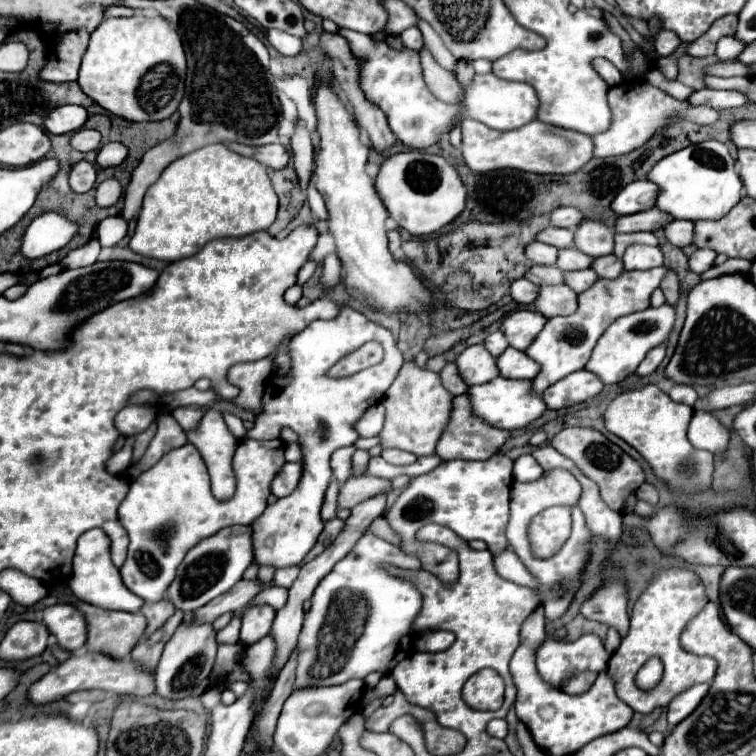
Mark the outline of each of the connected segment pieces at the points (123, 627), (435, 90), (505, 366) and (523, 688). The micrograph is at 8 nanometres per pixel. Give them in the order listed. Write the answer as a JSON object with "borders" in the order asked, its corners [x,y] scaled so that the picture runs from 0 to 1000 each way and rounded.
{"borders":[[[[101,795],[98,800],[114,813],[116,821],[116,861],[167,869],[193,835],[193,819],[188,811],[143,808],[111,795]]],[[[563,65],[556,67],[556,75],[561,104],[570,122],[590,136],[611,139],[614,126],[603,102],[582,89]]],[[[672,459],[656,475],[656,483],[659,483],[661,499],[667,501],[706,501],[714,488],[709,480],[704,480],[704,475],[693,464],[685,464],[677,459]]],[[[709,806],[688,832],[688,853],[680,861],[680,882],[675,885],[680,903],[685,906],[680,935],[685,951],[701,964],[704,978],[714,991],[720,991],[725,999],[757,999],[783,978],[828,962],[839,940],[817,925],[812,901],[804,896],[804,890],[794,890],[780,914],[770,919],[751,919],[720,903],[709,888],[709,861],[714,851],[720,851],[720,829],[720,808]]]]}

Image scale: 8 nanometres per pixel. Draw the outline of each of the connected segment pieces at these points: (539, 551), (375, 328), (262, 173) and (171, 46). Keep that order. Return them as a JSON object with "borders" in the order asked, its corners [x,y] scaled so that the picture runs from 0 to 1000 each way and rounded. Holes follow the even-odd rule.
{"borders":[[[[728,671],[709,681],[698,697],[701,726],[712,739],[725,739],[749,718],[754,708],[754,671]]],[[[460,403],[450,406],[447,419],[437,425],[415,425],[384,451],[384,491],[381,496],[360,496],[357,507],[347,522],[347,544],[341,546],[336,565],[325,570],[325,581],[368,581],[376,565],[386,567],[394,575],[399,594],[402,628],[386,655],[368,660],[362,668],[354,668],[352,676],[336,689],[336,739],[341,747],[384,750],[399,745],[421,716],[429,689],[423,685],[430,651],[438,636],[439,622],[437,602],[439,597],[468,589],[476,575],[471,560],[479,549],[497,536],[511,515],[524,501],[534,475],[519,440],[492,425],[479,414],[468,411]],[[484,451],[500,451],[508,456],[508,478],[497,485],[487,485],[458,501],[437,501],[431,493],[447,478],[447,474],[464,467],[470,458],[479,458]]],[[[291,189],[275,192],[228,213],[214,226],[209,239],[193,253],[185,284],[180,290],[180,306],[169,327],[190,340],[212,345],[233,345],[257,337],[259,332],[265,332],[270,321],[280,316],[317,313],[344,303],[354,303],[365,290],[365,279],[368,279],[368,261],[347,216],[339,216],[333,208],[315,205]]],[[[140,22],[119,49],[108,75],[103,112],[140,147],[169,160],[214,160],[225,155],[241,128],[246,75],[235,44],[214,22]]]]}

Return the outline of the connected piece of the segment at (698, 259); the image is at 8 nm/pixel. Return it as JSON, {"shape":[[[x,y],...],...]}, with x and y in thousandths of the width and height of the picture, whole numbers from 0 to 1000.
{"shape":[[[921,329],[921,332],[910,340],[910,353],[913,353],[918,361],[929,361],[929,358],[934,358],[934,356],[942,353],[944,340],[947,340],[947,335],[944,335],[942,329]]]}

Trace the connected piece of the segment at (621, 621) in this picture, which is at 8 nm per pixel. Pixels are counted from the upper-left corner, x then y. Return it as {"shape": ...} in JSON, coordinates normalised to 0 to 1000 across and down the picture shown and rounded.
{"shape":[[[812,763],[807,774],[794,779],[791,784],[786,784],[783,792],[778,792],[770,800],[767,811],[775,819],[794,821],[799,827],[807,827],[807,829],[817,832],[820,843],[828,843],[831,829],[833,829],[833,816],[831,816],[831,808],[828,808],[828,795],[831,795],[828,779]]]}

